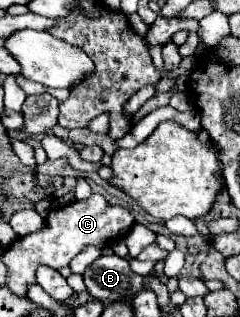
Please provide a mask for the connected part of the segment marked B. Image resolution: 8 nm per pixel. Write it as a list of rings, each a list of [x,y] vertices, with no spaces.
[[[101,255],[83,273],[87,293],[101,301],[119,301],[145,289],[145,279],[131,271],[129,261],[117,255]]]

